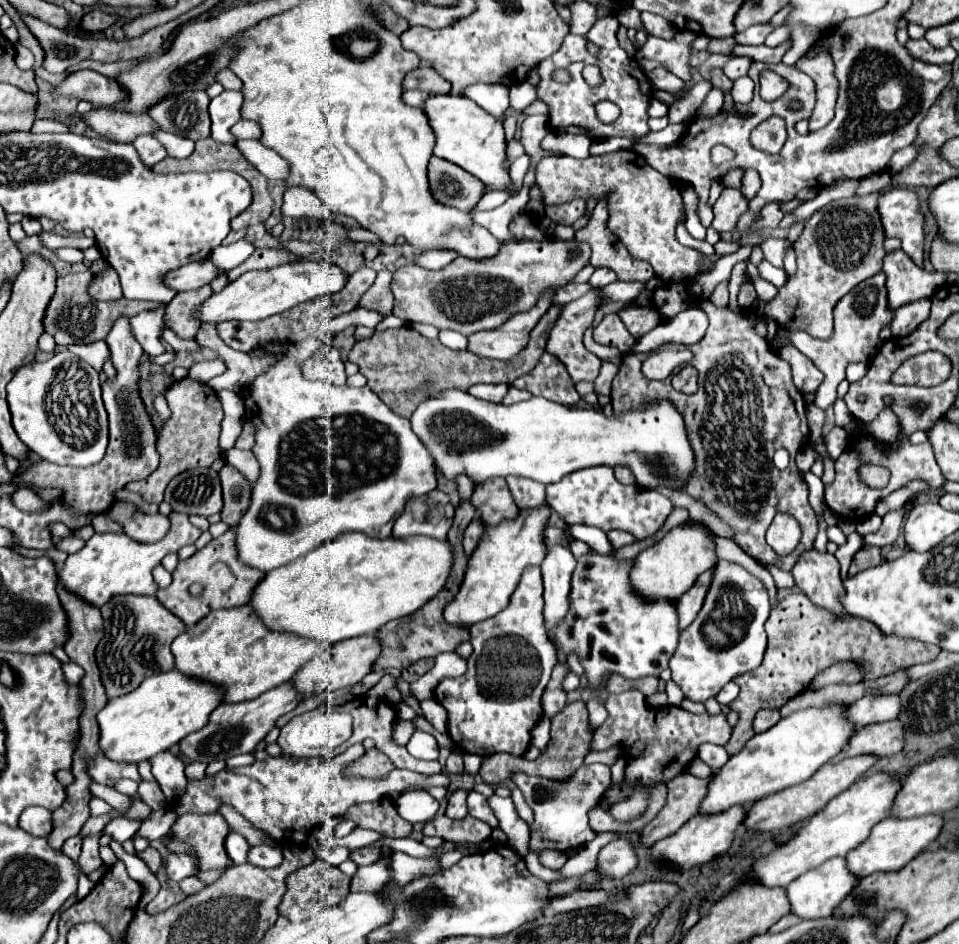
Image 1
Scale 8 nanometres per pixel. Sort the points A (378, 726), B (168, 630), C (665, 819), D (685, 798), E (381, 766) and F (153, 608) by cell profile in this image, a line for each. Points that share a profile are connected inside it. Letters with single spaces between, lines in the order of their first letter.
A
B F
C D
E

